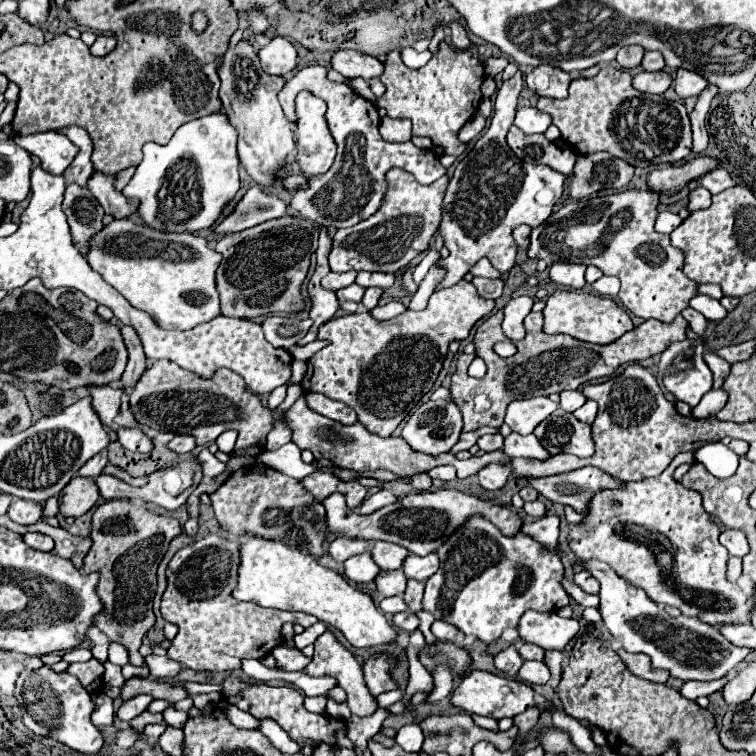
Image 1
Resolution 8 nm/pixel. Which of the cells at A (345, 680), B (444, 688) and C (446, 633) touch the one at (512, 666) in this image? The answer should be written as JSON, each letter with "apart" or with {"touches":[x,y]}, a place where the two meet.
{"A":"apart","B":"apart","C":"apart"}

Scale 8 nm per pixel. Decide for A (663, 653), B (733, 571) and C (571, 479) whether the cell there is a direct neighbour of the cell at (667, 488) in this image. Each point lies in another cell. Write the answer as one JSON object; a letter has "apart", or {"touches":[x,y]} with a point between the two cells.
{"A":{"touches":[609,566]},"B":{"touches":[725,573]},"C":{"touches":[600,491]}}

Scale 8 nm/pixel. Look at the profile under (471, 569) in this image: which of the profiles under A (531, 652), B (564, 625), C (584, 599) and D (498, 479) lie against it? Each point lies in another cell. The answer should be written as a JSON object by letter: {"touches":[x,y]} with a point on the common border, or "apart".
{"A":"apart","B":{"touches":[535,610]},"C":{"touches":[564,589]},"D":"apart"}

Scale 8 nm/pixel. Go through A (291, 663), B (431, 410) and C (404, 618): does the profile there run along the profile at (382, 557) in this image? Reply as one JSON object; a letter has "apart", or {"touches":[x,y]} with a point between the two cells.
{"A":"apart","B":"apart","C":"apart"}

